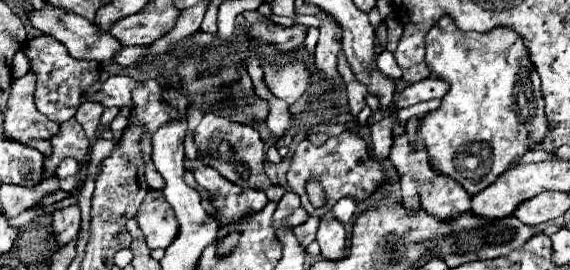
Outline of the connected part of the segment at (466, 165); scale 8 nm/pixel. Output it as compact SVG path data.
M441 16L437 20L437 24L427 32L425 36L425 64L431 72L433 78L439 78L443 82L449 84L449 92L441 98L441 106L433 112L427 112L423 118L421 118L421 126L419 126L419 136L427 148L427 154L431 156L431 166L433 168L439 168L439 172L447 172L447 176L453 176L457 182L461 182L461 186L473 196L477 194L479 190L487 188L491 182L497 180L499 174L503 174L511 162L515 160L515 156L521 156L527 152L527 138L529 140L541 140L545 134L547 134L547 120L545 120L545 100L541 96L541 80L539 80L539 74L535 70L535 66L531 64L529 60L529 52L527 52L527 46L525 46L525 40L511 28L505 28L505 26L497 26L493 28L491 32L485 32L485 34L479 34L479 32L463 32L461 28L457 28L457 24L453 22L451 16Z

